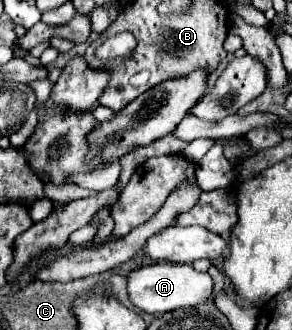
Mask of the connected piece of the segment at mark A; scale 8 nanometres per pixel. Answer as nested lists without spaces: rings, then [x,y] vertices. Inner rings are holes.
[[[154,263],[134,269],[128,275],[128,295],[134,307],[144,313],[166,313],[180,307],[192,307],[202,303],[212,293],[212,277],[208,273],[196,271],[192,265],[174,263]]]

